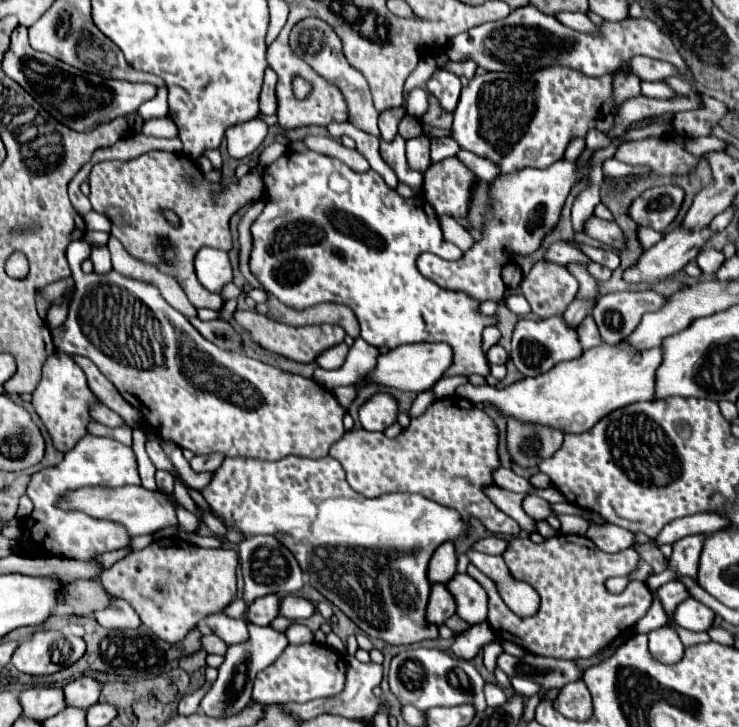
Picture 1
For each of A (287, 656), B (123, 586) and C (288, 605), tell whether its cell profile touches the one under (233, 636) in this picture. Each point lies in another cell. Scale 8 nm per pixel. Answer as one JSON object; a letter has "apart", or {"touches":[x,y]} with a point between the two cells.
{"A":"apart","B":{"touches":[211,613]},"C":"apart"}

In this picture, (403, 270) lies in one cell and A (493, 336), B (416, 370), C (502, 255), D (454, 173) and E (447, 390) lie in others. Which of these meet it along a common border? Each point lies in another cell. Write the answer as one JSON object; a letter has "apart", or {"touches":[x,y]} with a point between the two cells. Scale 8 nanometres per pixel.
{"A":{"touches":[481,340]},"B":{"touches":[430,343]},"C":{"touches":[437,282]},"D":{"touches":[429,203]},"E":{"touches":[455,375]}}

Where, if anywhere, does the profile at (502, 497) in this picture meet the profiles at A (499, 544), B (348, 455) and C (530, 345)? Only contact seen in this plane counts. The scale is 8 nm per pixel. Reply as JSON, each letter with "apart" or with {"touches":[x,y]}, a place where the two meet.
{"A":"apart","B":{"touches":[500,508]},"C":"apart"}

